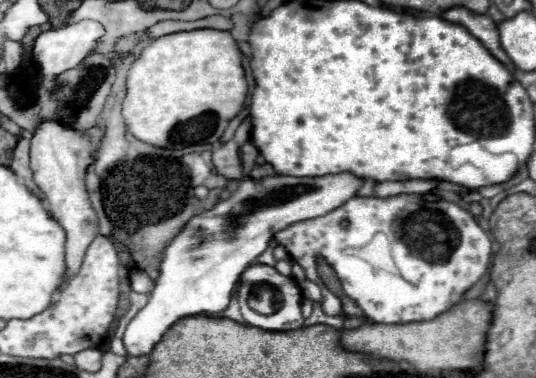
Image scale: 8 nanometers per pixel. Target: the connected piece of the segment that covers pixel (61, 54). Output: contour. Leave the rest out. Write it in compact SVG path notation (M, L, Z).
M82 20L76 24L68 24L58 30L42 32L34 42L34 60L40 64L40 72L48 76L58 76L70 68L76 68L88 54L96 52L100 38L106 34L104 26L94 20Z

